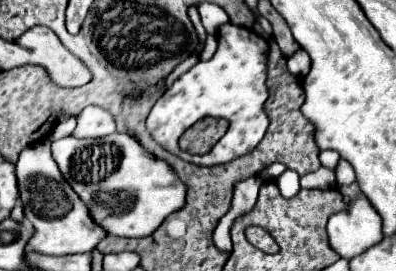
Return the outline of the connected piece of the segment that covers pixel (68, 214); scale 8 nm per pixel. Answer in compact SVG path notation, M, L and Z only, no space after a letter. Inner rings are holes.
M39 141L31 147L25 147L19 153L17 161L17 179L19 179L19 199L25 205L25 215L35 227L35 235L27 245L29 251L41 255L67 255L67 253L87 253L97 247L101 239L107 237L107 231L91 219L87 205L71 189L71 185L61 175L55 165L49 149L51 141Z

